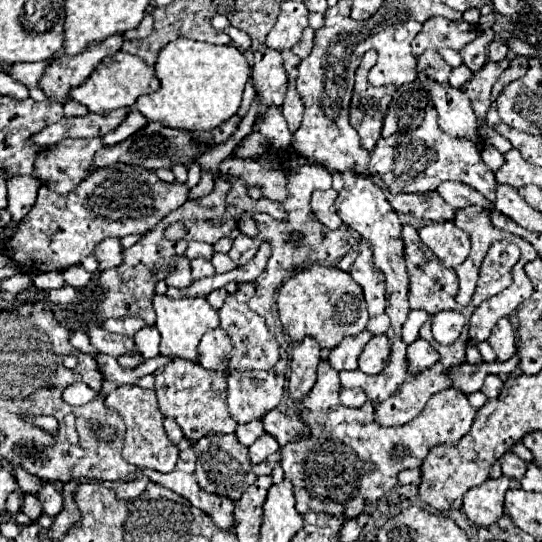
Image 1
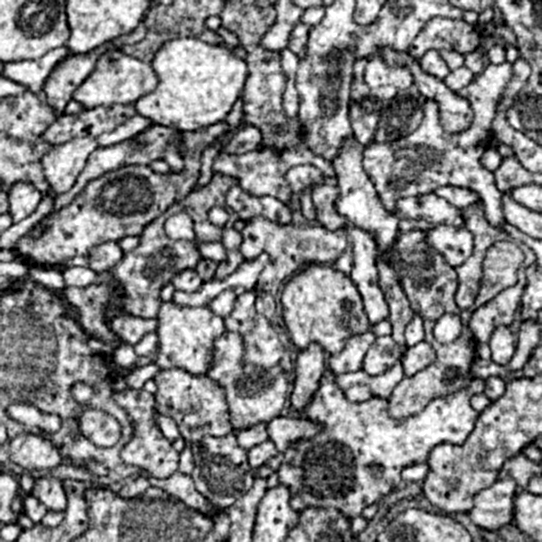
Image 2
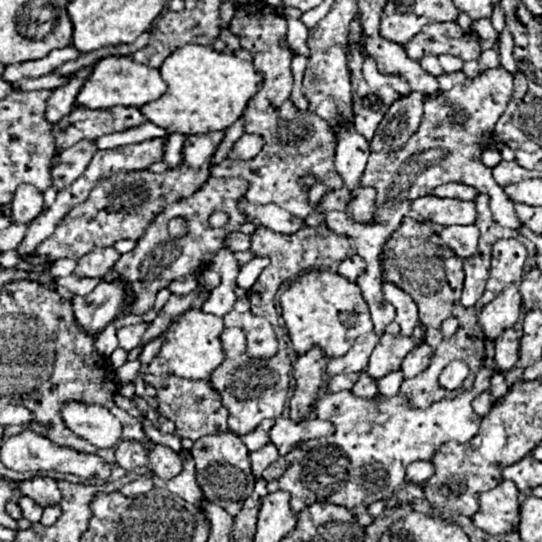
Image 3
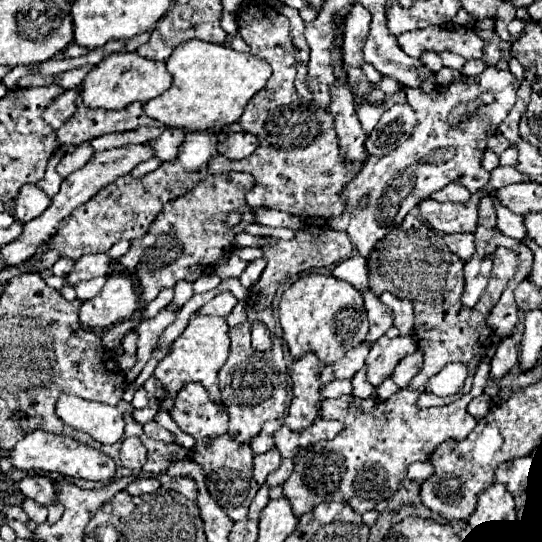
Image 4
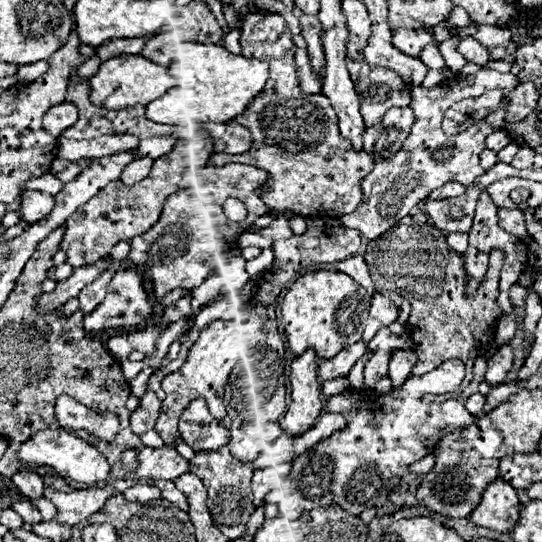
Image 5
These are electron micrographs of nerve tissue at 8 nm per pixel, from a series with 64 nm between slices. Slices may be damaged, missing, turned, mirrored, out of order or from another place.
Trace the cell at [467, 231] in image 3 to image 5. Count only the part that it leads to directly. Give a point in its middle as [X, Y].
[460, 243]

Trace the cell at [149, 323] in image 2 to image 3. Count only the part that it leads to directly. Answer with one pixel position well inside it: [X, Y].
[130, 337]

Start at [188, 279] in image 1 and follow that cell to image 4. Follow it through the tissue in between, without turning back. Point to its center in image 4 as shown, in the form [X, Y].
[183, 293]

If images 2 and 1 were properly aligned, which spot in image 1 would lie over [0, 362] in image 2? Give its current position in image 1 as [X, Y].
[0, 368]

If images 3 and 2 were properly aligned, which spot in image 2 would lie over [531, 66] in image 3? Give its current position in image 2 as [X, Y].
[534, 63]

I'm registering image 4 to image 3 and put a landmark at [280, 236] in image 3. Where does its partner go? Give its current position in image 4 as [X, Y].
[278, 235]

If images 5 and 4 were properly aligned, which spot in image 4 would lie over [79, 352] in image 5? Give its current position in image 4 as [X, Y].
[78, 349]

